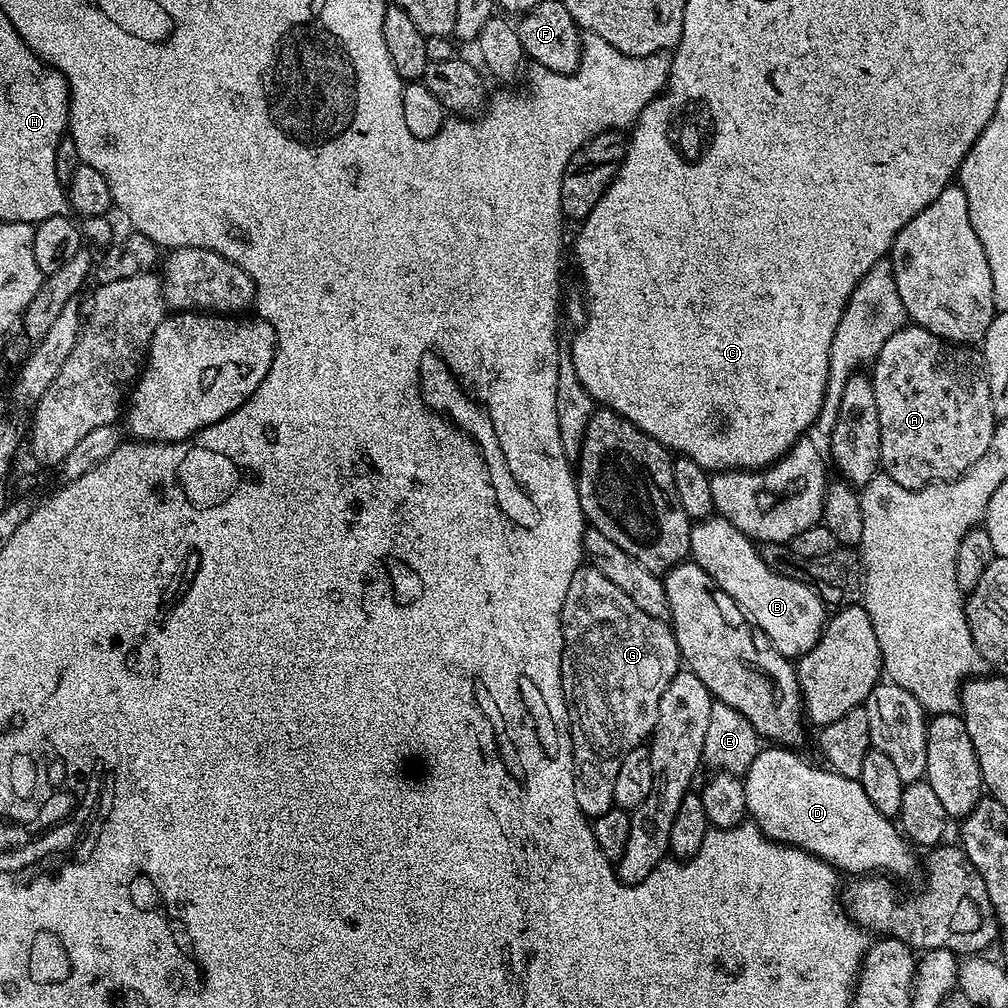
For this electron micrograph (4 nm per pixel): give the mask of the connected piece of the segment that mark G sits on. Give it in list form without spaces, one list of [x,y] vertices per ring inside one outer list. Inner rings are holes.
[[[581,566],[574,578],[570,578],[570,590],[566,590],[560,624],[564,628],[560,676],[564,679],[564,698],[568,702],[572,733],[574,798],[578,798],[584,816],[595,818],[614,806],[614,778],[618,778],[622,758],[649,739],[656,724],[660,695],[681,663],[680,651],[671,627],[664,620],[655,620],[646,614],[646,610],[638,610],[631,598],[610,582],[610,578],[591,566]]]

